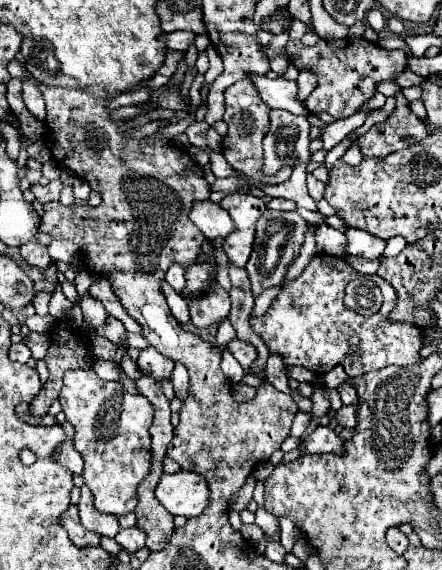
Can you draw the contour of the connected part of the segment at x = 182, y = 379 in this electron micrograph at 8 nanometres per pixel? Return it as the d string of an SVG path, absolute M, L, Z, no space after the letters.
M176 363L176 369L172 373L172 385L174 385L174 393L180 401L184 401L188 397L188 371L184 365Z

